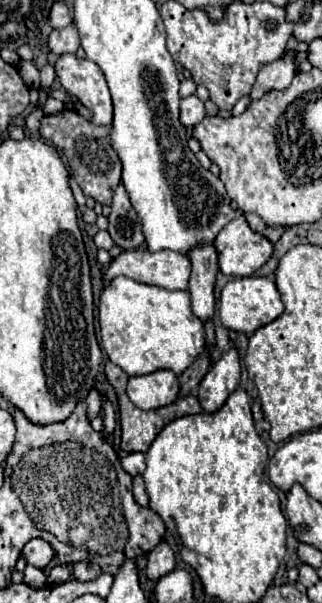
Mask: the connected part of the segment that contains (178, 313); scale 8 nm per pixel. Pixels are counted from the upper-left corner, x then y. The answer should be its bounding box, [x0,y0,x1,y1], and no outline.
[98,276,206,376]

